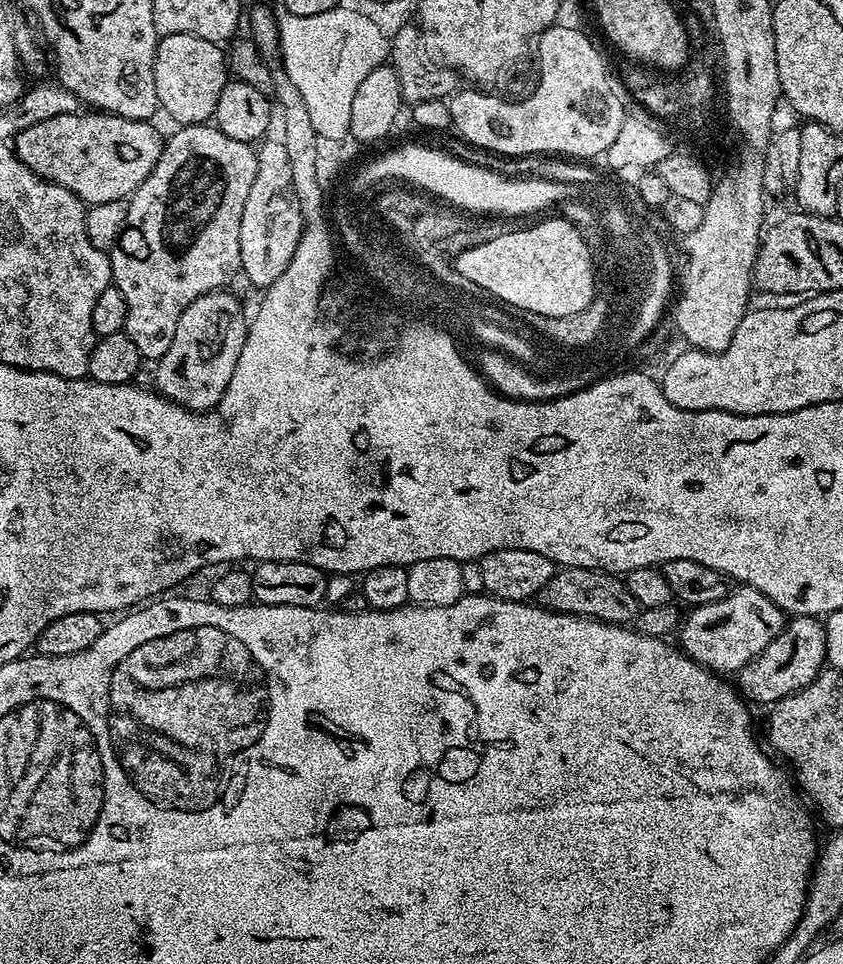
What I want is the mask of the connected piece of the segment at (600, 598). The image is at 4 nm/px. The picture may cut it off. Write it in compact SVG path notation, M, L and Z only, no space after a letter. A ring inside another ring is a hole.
M561 567L546 586L542 586L539 603L549 612L566 612L571 616L585 616L607 624L631 625L642 611L640 603L630 594L619 575L603 572L600 568Z

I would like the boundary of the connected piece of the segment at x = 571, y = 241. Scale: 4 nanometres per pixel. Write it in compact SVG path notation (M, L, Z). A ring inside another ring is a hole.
M557 218L557 220L544 220L541 224L534 225L533 228L517 227L514 234L502 234L502 238L494 238L494 242L482 242L482 246L474 246L467 251L467 255L461 256L460 268L466 276L471 276L472 280L480 281L480 284L484 284L484 287L499 293L500 296L504 296L504 299L512 300L514 304L521 304L525 308L536 309L537 312L575 312L577 308L584 307L584 304L587 303L589 292L591 291L591 268L589 268L588 264L588 255L591 253L591 249L588 248L588 241L579 233L575 225L563 218Z

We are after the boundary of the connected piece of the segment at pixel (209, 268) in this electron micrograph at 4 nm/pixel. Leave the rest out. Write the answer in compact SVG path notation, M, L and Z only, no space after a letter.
M211 123L206 124L185 124L175 129L177 132L170 135L164 141L164 149L146 182L138 186L138 190L133 192L128 200L128 213L126 214L126 227L118 238L118 242L113 246L110 253L112 262L112 284L126 298L126 322L124 323L124 333L138 346L141 357L145 361L159 362L162 354L170 350L170 342L174 342L174 330L178 330L178 318L182 318L182 310L190 306L198 298L202 298L211 292L219 292L229 287L235 276L241 275L240 271L240 247L238 246L238 226L242 226L242 210L246 206L246 198L250 195L250 186L254 186L254 178L258 170L256 161L257 149L252 144L238 142L234 138L226 138L222 130L213 126Z

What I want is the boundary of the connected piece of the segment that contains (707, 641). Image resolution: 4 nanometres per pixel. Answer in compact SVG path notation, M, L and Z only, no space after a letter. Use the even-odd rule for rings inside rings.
M737 587L718 602L698 604L683 617L678 633L679 647L694 662L717 674L736 674L765 650L786 625L786 613L757 588Z

